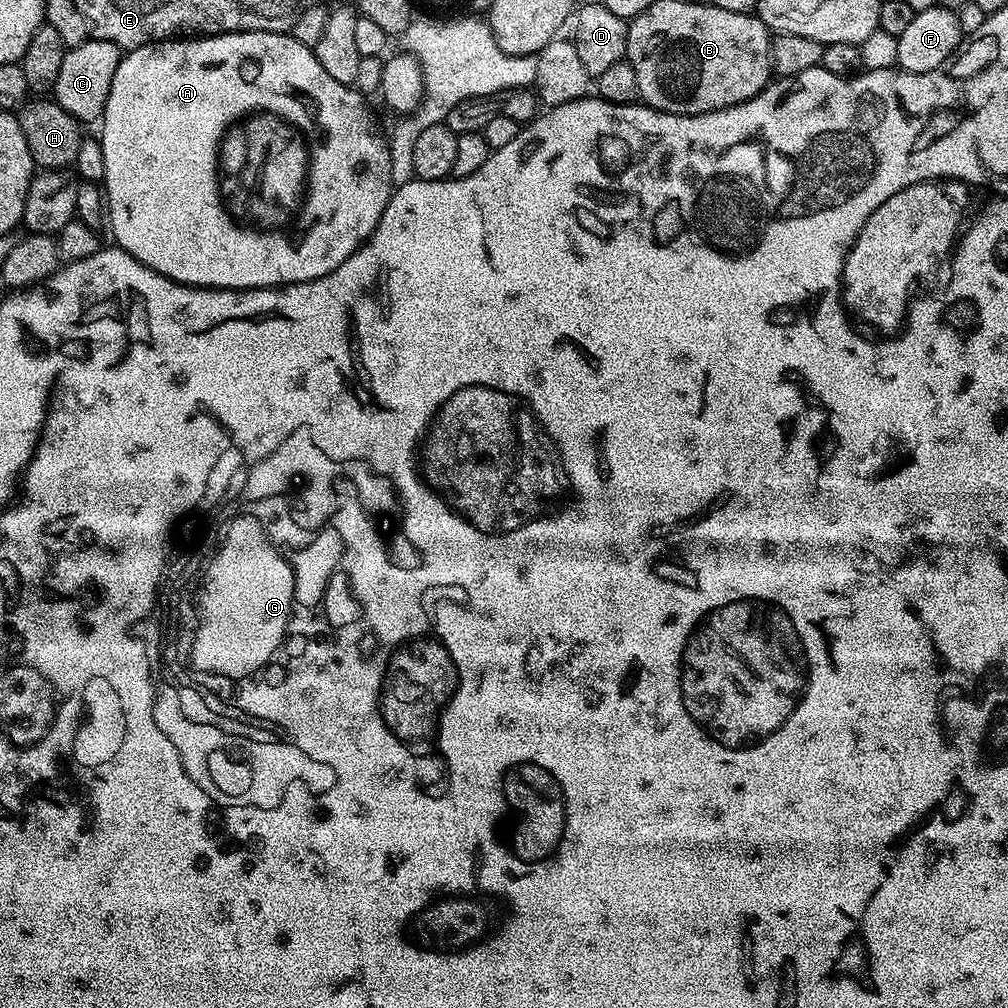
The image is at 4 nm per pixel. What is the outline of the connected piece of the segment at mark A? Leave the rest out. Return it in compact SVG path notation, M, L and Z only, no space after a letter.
M225 32L223 36L173 38L155 44L143 44L141 48L131 49L127 54L121 55L118 70L114 70L110 98L104 107L102 123L99 125L99 127L101 126L100 133L98 133L98 139L102 146L102 158L104 159L102 188L106 193L110 233L112 232L113 238L116 239L113 241L150 270L154 270L171 280L177 280L180 284L190 284L193 288L274 288L286 284L301 284L307 280L317 280L330 274L339 264L346 262L346 258L350 258L350 254L354 254L357 248L371 236L394 191L392 159L390 158L388 142L383 135L380 137L380 132L376 129L375 122L372 121L372 112L368 109L367 102L369 101L355 87L342 82L334 82L334 78L330 78L330 74L326 74L326 70L322 70L322 62L318 62L313 49L302 46L302 42L298 42L290 34L283 32Z

